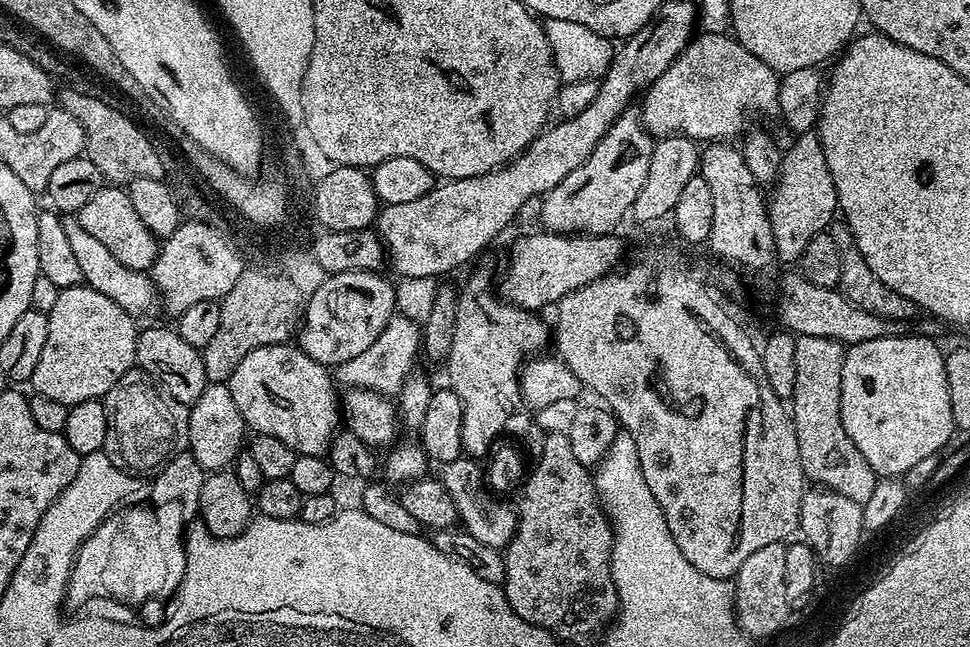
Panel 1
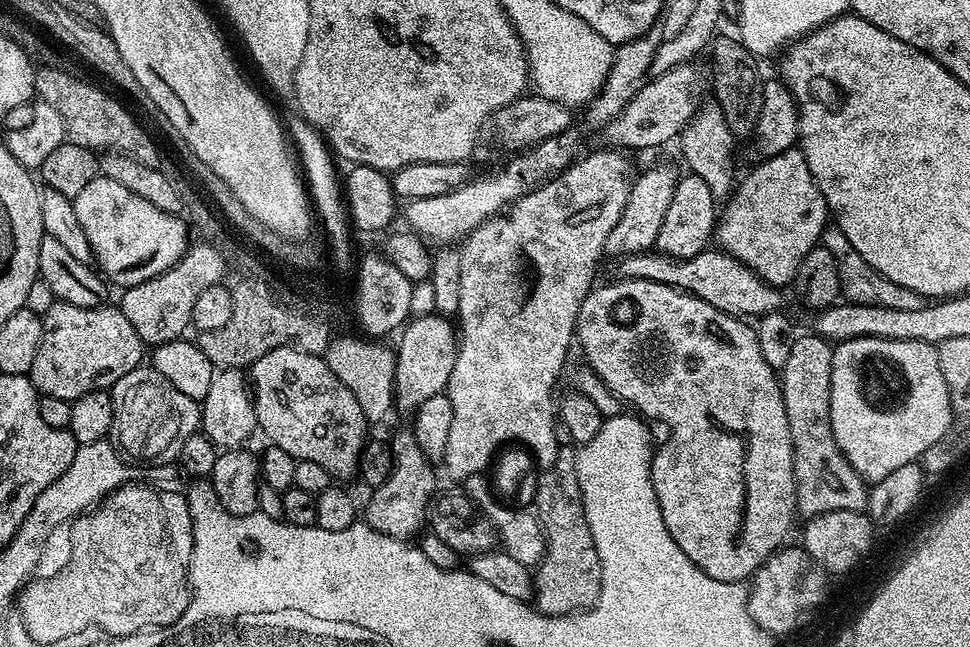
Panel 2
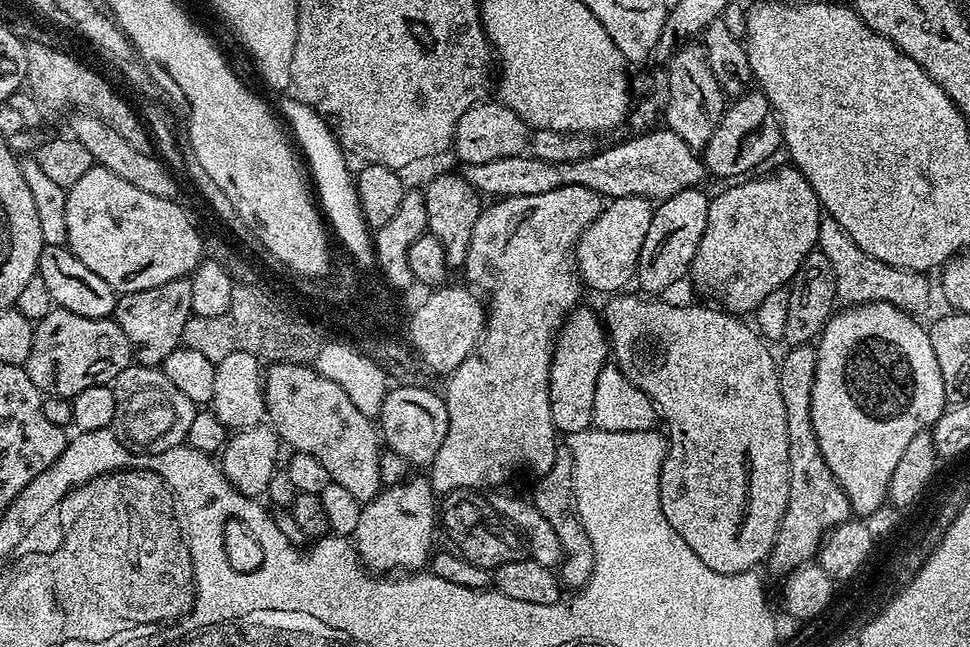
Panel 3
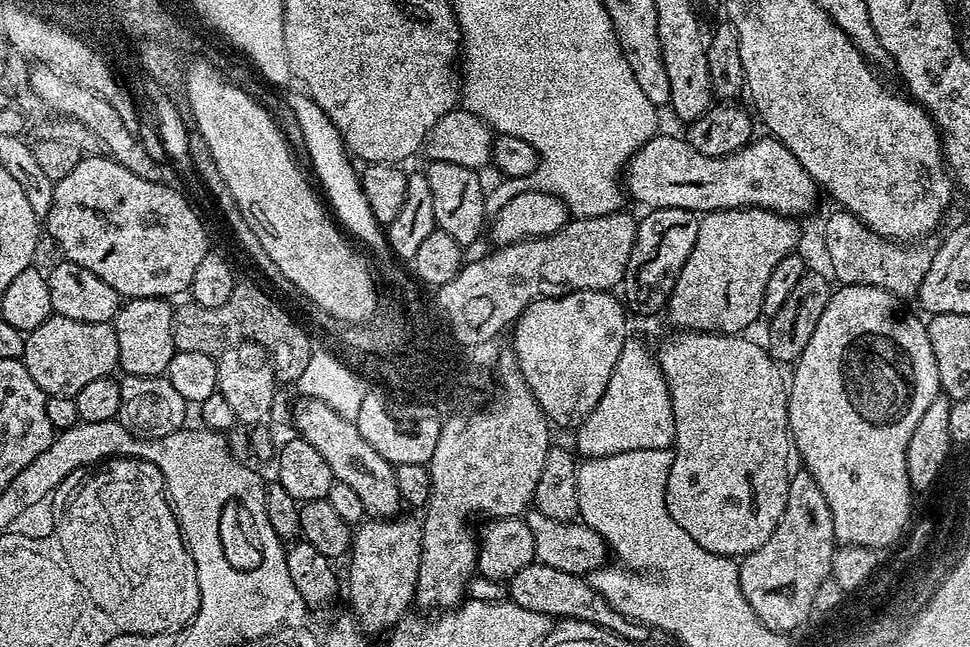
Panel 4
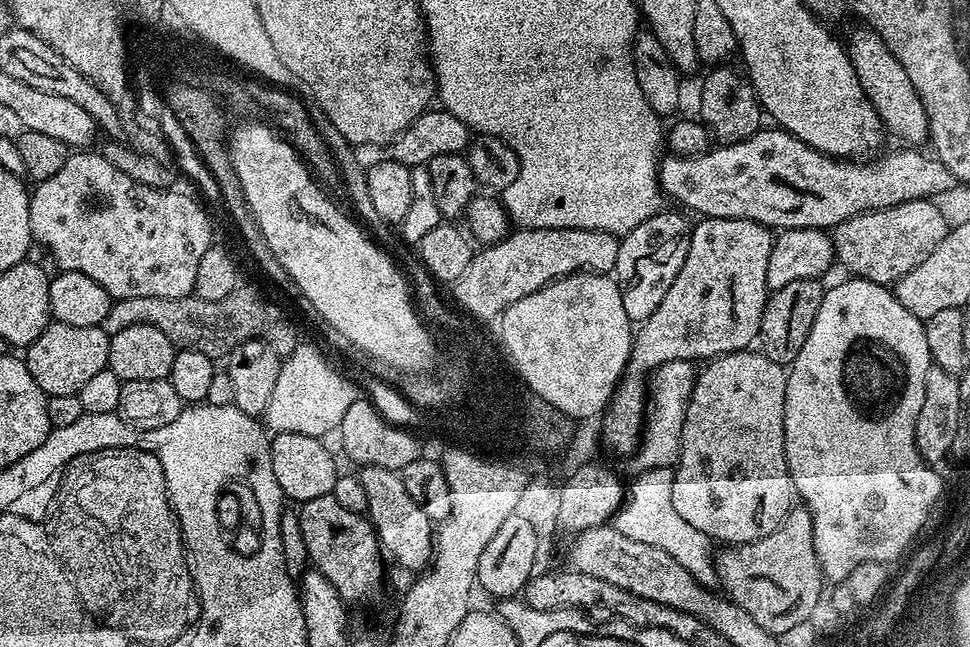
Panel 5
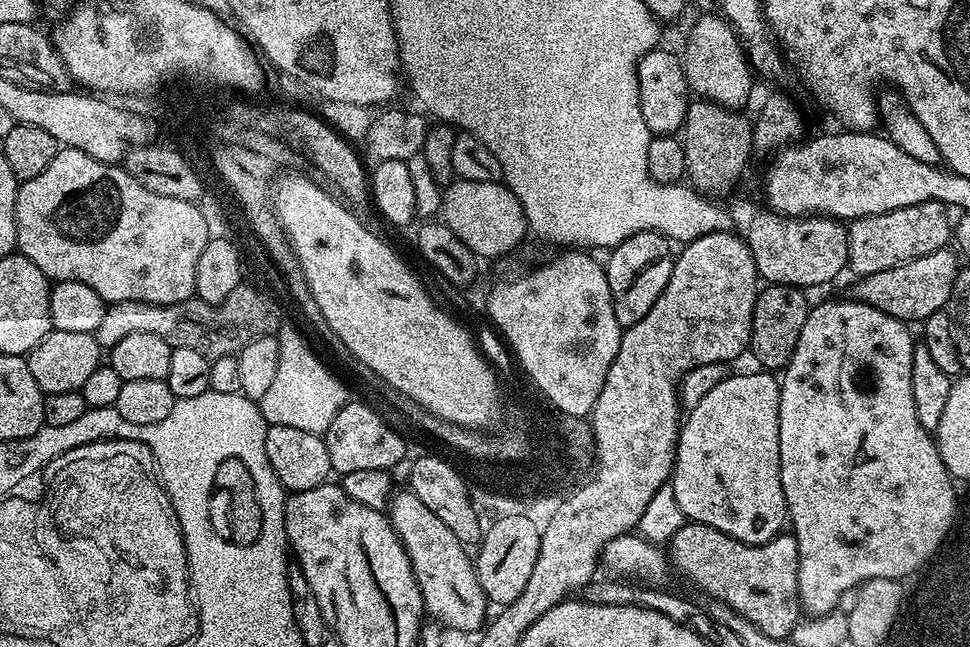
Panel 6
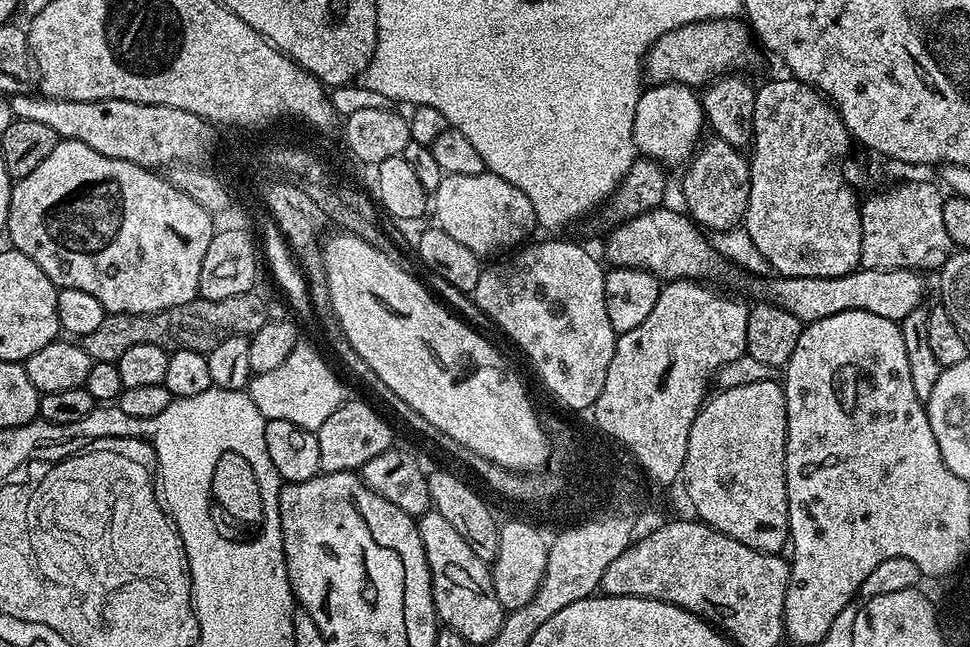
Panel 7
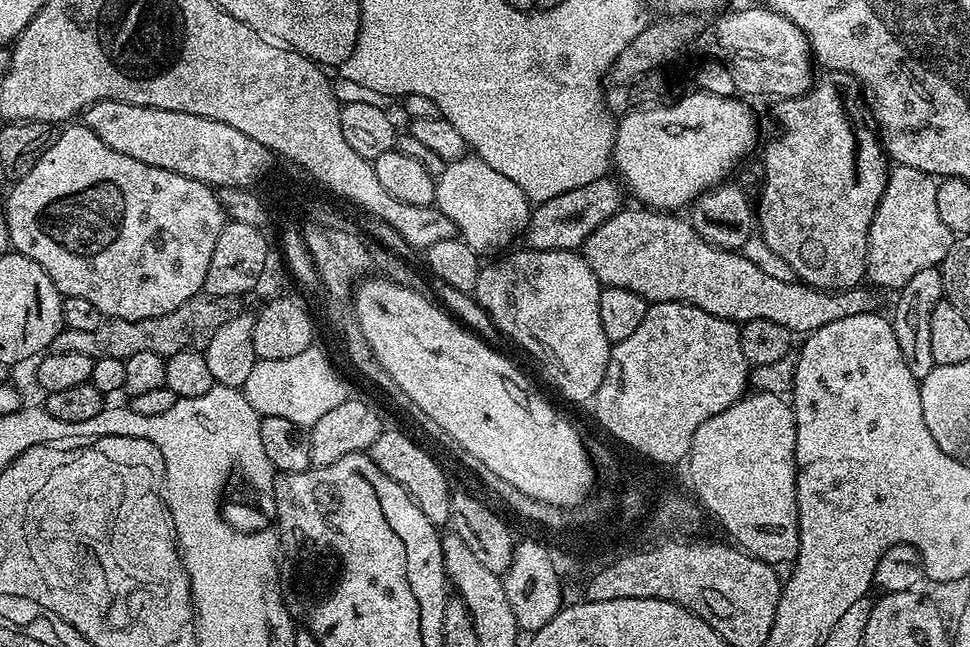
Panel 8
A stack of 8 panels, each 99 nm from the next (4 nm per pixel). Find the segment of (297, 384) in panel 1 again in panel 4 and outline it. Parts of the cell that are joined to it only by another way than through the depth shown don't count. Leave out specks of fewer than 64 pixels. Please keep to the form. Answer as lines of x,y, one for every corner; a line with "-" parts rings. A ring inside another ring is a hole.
307,398
297,399
296,413
292,420
296,423
299,439
310,442
326,463
330,465
332,478
335,482
346,482
362,501
364,515
368,518
392,518
401,511
402,501
398,494
396,470
393,464
386,462
378,450
373,450
370,442
358,434
353,421
342,418
334,409
327,408
325,404

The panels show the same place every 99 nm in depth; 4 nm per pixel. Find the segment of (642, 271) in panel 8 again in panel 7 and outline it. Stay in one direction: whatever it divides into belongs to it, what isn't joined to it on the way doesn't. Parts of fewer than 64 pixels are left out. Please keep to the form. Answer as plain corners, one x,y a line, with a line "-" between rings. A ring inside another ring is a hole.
669,206
651,208
641,216
615,225
604,244
603,259
617,268
641,268
653,272
661,281
698,280
712,276
722,264
720,253
712,248
711,239
702,236
697,225
687,215
675,212
-
859,267
855,272
842,274
838,278
802,278
786,276
767,281
771,303
790,310
801,325
812,324
830,314
846,314
846,310
866,310
866,314
878,314
878,318
901,321
910,310
921,307
924,301
924,280
919,271
910,268
898,270
874,270

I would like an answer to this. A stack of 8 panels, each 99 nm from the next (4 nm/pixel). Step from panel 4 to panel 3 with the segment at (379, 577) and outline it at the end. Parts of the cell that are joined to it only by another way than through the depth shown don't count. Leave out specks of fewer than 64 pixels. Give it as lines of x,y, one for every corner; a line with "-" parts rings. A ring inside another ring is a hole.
413,475
392,488
384,488
361,507
354,547
360,562
373,574
411,574
429,563
434,551
432,539
438,536
438,500
432,491
431,479

